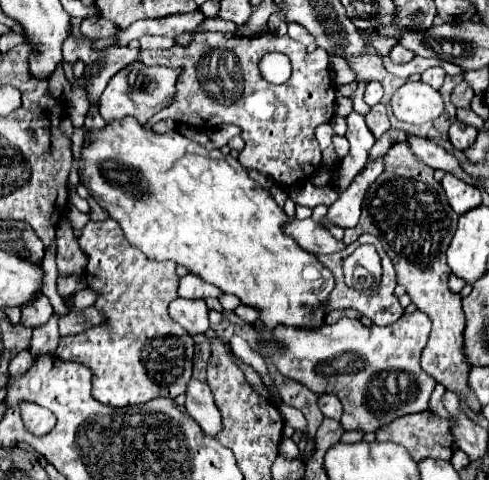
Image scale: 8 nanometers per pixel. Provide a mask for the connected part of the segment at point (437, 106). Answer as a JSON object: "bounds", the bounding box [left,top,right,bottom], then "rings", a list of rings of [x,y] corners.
{"bounds":[391,81,443,125],"rings":[[[423,81],[405,83],[393,93],[391,111],[399,121],[423,125],[443,113],[443,99],[439,91]]]}

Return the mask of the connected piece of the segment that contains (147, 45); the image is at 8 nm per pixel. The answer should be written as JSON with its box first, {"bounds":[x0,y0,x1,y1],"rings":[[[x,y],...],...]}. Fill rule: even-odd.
{"bounds":[139,35,175,49],"rings":[[[145,35],[139,41],[141,41],[141,49],[171,49],[175,45],[175,39],[161,35]]]}

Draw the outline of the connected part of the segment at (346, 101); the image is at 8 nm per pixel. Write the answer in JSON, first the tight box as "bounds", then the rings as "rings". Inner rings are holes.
{"bounds":[335,97,353,117],"rings":[[[337,97],[335,105],[335,115],[339,117],[347,117],[353,110],[352,99],[349,97]]]}

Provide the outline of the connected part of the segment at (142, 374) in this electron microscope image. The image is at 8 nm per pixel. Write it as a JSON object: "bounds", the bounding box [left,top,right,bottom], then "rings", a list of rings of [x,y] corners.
{"bounds":[55,219,193,407],"rings":[[[113,219],[107,221],[89,221],[79,237],[81,249],[87,253],[89,263],[85,271],[85,279],[89,283],[89,289],[95,289],[99,293],[99,299],[95,307],[99,311],[105,311],[107,323],[99,327],[91,327],[85,333],[61,337],[55,357],[63,361],[81,363],[91,369],[93,373],[93,397],[111,407],[131,407],[131,405],[143,405],[147,401],[167,397],[175,399],[177,395],[185,393],[187,381],[191,379],[191,361],[193,361],[193,337],[169,317],[169,303],[177,299],[177,273],[175,273],[175,261],[153,261],[147,259],[135,245],[131,245],[119,223]]]}

